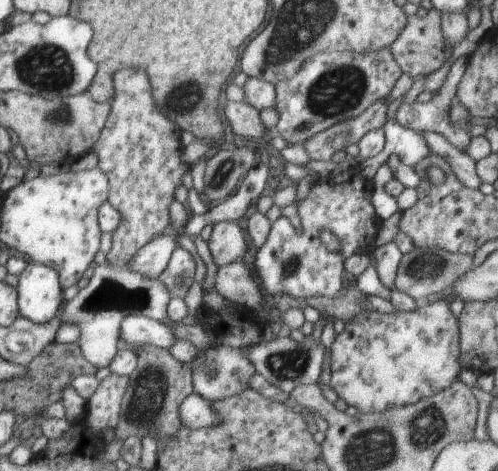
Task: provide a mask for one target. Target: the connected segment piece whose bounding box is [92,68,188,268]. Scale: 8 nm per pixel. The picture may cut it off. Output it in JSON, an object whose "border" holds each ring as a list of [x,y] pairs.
{"border":[[[134,68],[116,72],[114,94],[110,103],[110,114],[92,150],[98,155],[98,167],[107,176],[109,185],[107,201],[121,214],[119,227],[111,234],[112,247],[107,255],[108,264],[113,267],[128,268],[131,258],[171,223],[168,207],[173,201],[175,188],[182,185],[180,179],[188,169],[180,162],[183,150],[180,143],[182,131],[169,118],[164,118],[164,114],[154,106],[150,94],[150,82],[144,72]]]}

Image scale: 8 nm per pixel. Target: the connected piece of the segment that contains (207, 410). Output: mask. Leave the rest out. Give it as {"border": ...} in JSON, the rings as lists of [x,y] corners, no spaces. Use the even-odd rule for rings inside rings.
{"border":[[[194,392],[187,396],[179,408],[182,426],[190,430],[200,430],[220,423],[220,415],[212,409],[211,402]]]}

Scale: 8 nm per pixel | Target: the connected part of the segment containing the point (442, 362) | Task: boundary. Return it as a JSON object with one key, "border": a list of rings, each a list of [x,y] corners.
{"border":[[[442,297],[422,301],[411,311],[379,313],[373,308],[362,310],[346,322],[344,328],[331,346],[329,385],[347,406],[358,408],[360,413],[381,413],[430,398],[458,381],[464,368],[460,360],[459,324]]]}

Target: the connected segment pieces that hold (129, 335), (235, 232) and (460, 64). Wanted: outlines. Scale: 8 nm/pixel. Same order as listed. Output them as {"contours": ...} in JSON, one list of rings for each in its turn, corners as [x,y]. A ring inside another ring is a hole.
{"contours":[[[[128,315],[122,319],[119,339],[134,346],[154,345],[167,350],[176,342],[169,326],[142,315]]],[[[221,221],[213,227],[207,244],[218,268],[242,260],[246,254],[246,238],[237,223]]],[[[461,56],[454,63],[452,63],[450,70],[447,74],[446,85],[441,88],[438,94],[434,95],[432,99],[426,103],[405,103],[403,102],[395,112],[393,116],[401,125],[404,125],[408,129],[419,131],[432,131],[438,132],[445,136],[456,148],[459,148],[462,152],[467,152],[467,146],[470,144],[472,137],[469,132],[466,132],[464,128],[459,125],[453,125],[450,122],[449,108],[450,105],[456,100],[457,86],[460,79],[463,77],[469,56]]]]}

